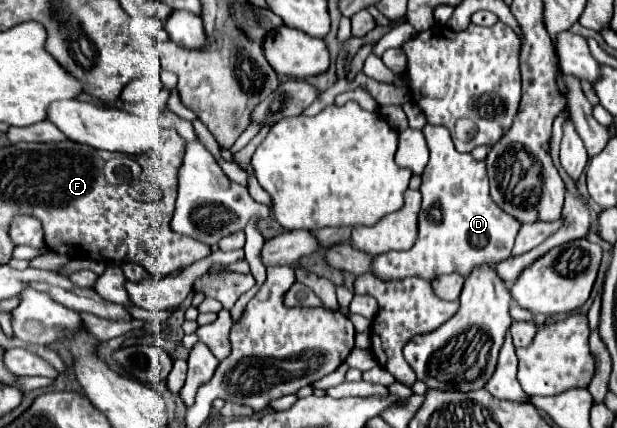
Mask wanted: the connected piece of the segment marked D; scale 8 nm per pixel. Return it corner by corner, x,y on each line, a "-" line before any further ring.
426,124
422,134
430,148
430,160
422,172
422,208
418,214
418,238
406,252
386,252
372,260
372,272
384,282
418,276
434,280
440,274
458,272
470,276
476,266
494,266
512,254
520,220
506,214
488,194
484,162
454,148
444,126

